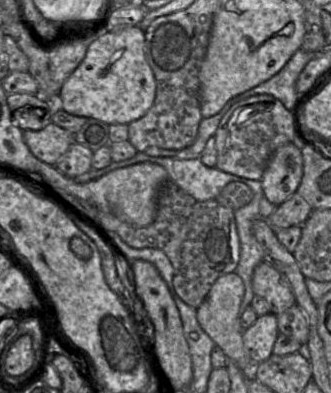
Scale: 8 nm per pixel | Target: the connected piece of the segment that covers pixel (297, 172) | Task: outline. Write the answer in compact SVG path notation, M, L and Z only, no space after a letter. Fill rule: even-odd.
M286 143L275 151L264 171L261 178L263 195L279 206L297 193L302 176L302 151L294 143Z

